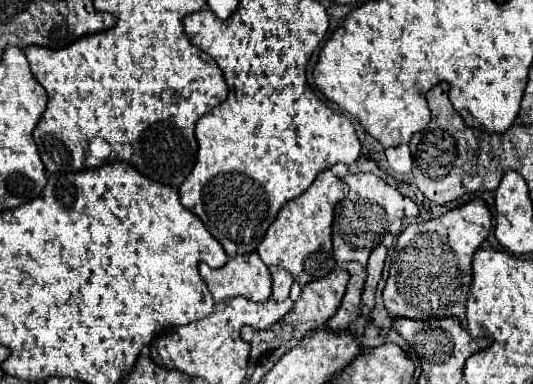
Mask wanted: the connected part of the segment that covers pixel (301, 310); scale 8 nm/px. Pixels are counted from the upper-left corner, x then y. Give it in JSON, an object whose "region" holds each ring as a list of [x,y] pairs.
{"region":[[[336,269],[332,271],[328,277],[322,277],[320,281],[310,281],[308,285],[302,287],[300,297],[296,299],[292,311],[288,315],[284,315],[284,319],[280,319],[278,323],[274,323],[270,329],[258,331],[254,327],[244,327],[242,329],[242,339],[250,343],[250,361],[256,361],[260,355],[274,351],[274,347],[280,347],[282,343],[290,341],[290,339],[302,339],[306,333],[316,331],[320,327],[326,325],[326,321],[336,313],[336,309],[340,307],[342,295],[346,291],[346,283],[348,283],[348,271],[344,269]]]}

